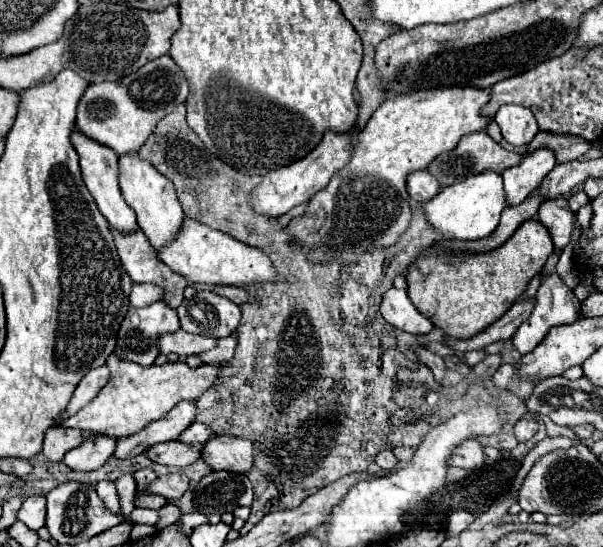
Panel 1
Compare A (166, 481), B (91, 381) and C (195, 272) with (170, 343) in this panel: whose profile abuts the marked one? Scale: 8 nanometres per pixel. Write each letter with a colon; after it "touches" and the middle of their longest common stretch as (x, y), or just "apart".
A: apart
B: apart
C: apart

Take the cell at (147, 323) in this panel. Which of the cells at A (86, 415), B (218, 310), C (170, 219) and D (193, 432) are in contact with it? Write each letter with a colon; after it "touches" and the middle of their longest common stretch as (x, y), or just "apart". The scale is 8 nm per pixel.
A: touches (132, 361)
B: touches (178, 318)
C: apart
D: apart

